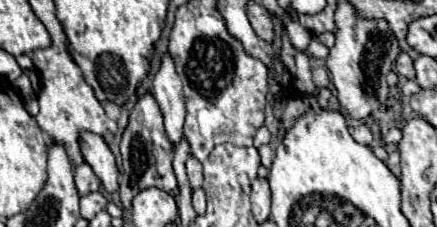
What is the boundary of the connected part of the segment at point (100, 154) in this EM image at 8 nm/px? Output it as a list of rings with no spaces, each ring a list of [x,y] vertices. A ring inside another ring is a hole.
[[[85,131],[79,137],[79,145],[81,145],[81,153],[83,153],[85,161],[91,165],[91,169],[99,177],[103,189],[109,195],[113,195],[119,189],[119,181],[117,181],[119,179],[119,171],[117,171],[115,155],[107,147],[105,139],[95,135],[95,133],[87,133]]]

